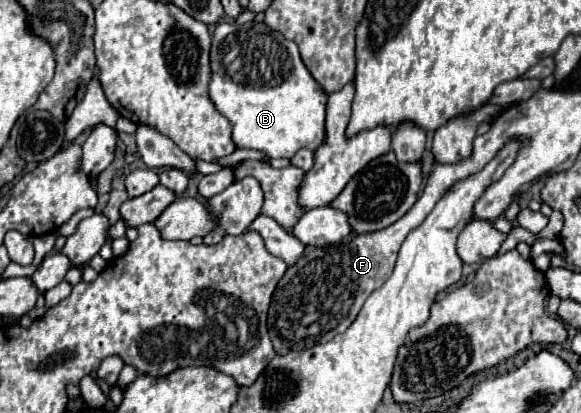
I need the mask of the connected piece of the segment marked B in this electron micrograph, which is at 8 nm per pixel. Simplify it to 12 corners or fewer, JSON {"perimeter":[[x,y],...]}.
{"perimeter":[[219,23],[209,95],[239,149],[325,141],[327,93],[265,23]]}

